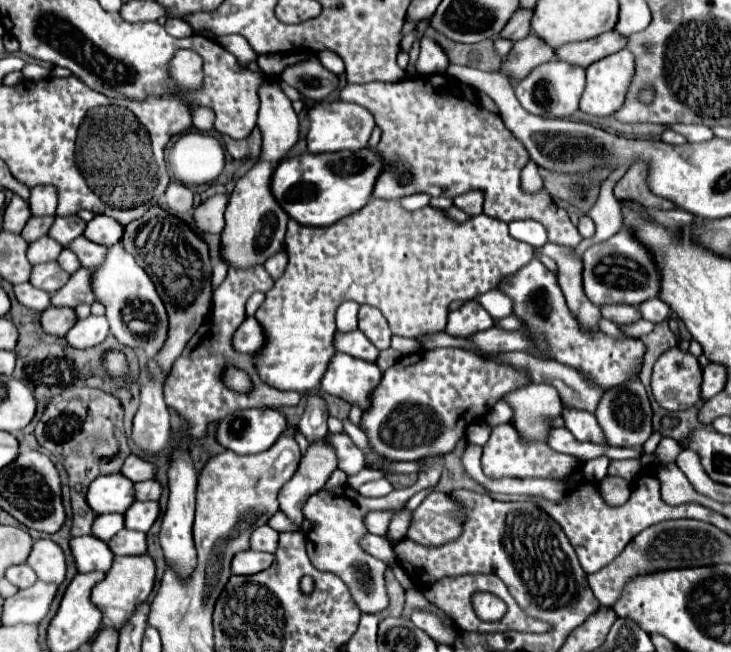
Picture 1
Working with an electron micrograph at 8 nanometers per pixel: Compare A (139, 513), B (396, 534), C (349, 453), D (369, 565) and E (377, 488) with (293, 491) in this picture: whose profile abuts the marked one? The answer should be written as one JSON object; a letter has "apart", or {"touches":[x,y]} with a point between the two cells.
{"A":"apart","B":"apart","C":{"touches":[333,449]},"D":{"touches":[306,501]},"E":"apart"}

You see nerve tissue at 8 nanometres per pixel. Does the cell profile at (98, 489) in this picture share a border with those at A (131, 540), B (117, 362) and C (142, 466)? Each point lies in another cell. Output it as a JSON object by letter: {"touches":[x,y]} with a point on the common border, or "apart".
{"A":"apart","B":"apart","C":{"touches":[127,477]}}

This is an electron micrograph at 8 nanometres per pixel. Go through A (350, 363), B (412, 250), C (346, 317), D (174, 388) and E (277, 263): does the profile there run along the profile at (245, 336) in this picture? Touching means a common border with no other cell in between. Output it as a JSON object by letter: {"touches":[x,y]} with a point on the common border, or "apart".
{"A":"apart","B":{"touches":[263,331]},"C":"apart","D":{"touches":[233,338]},"E":"apart"}

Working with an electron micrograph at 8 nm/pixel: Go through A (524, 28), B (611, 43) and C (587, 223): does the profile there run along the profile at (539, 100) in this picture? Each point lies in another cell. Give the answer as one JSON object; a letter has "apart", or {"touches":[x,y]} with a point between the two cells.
{"A":"apart","B":{"touches":[570,63]},"C":"apart"}

